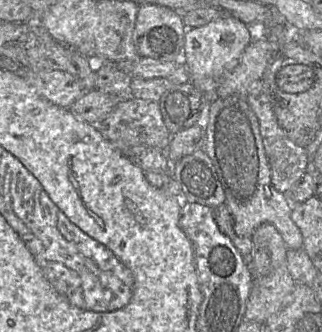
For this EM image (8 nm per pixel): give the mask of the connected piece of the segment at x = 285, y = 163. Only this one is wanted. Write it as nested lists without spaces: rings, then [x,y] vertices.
[[[262,79],[250,88],[246,99],[258,119],[260,136],[271,169],[272,185],[277,191],[287,195],[291,187],[306,173],[306,148],[293,143],[278,124]]]

